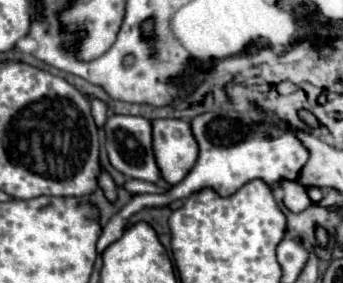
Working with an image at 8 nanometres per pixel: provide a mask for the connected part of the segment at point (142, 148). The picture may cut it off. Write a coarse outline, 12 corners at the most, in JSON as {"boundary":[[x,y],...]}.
{"boundary":[[110,116],[104,126],[112,166],[156,182],[152,124]]}

